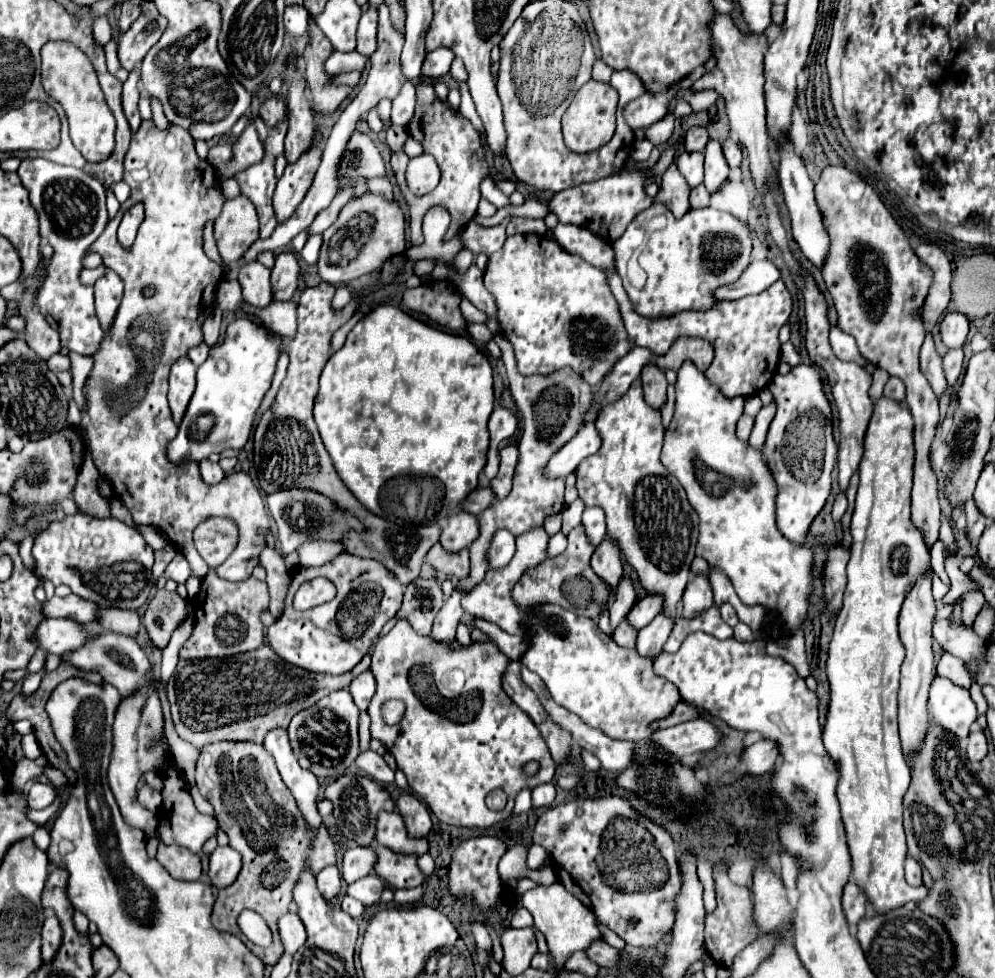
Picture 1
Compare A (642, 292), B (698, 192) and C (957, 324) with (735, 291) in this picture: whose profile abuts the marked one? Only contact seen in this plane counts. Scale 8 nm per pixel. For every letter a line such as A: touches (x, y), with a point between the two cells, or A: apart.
A: touches (730, 282)
B: apart
C: apart

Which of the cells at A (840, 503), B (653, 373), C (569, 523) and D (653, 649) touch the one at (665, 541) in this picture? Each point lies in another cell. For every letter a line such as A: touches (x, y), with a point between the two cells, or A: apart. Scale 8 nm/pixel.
A: apart
B: touches (644, 396)
C: touches (581, 501)
D: touches (668, 616)

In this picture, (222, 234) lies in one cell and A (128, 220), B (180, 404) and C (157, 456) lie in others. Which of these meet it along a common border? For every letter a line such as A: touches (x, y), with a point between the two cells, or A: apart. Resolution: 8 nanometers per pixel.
A: apart
B: apart
C: touches (221, 210)

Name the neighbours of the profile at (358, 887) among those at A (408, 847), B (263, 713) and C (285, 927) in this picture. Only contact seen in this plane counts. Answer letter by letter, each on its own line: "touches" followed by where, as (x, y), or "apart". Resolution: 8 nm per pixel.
A: apart
B: apart
C: apart

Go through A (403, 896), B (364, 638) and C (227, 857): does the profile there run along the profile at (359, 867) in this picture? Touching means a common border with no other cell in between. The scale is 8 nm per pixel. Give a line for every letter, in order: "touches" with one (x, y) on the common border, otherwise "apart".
A: apart
B: apart
C: apart

